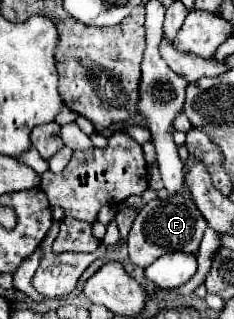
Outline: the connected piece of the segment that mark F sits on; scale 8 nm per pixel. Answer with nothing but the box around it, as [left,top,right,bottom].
[128,195,208,267]

